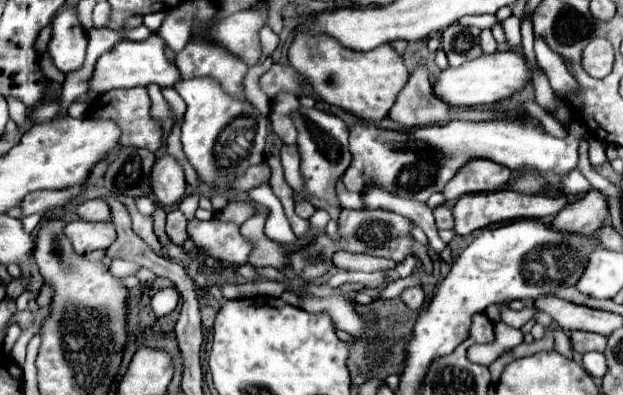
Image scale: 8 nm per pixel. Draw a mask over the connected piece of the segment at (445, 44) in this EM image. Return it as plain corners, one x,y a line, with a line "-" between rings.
459,22
443,30
441,48
449,58
449,66
461,66
463,62
479,58
483,54
479,46
479,34
481,34
479,28
463,26

